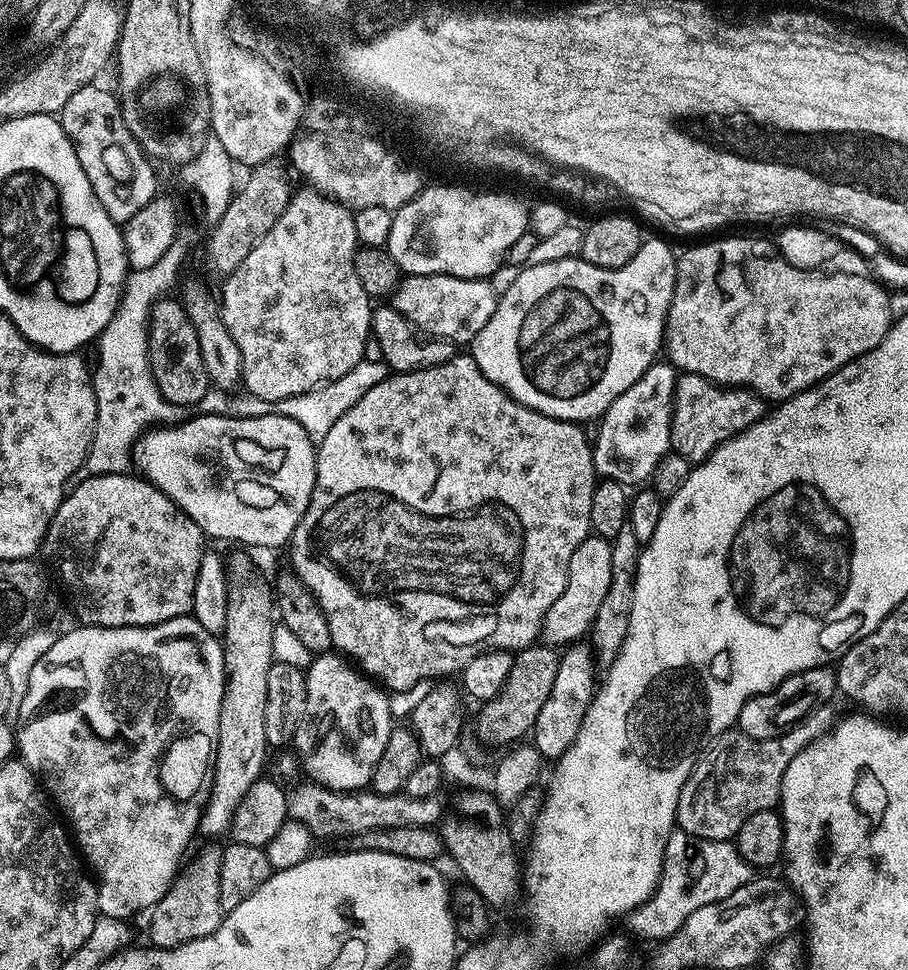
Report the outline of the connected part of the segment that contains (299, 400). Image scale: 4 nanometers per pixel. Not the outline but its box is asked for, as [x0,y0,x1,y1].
[198,359,390,446]

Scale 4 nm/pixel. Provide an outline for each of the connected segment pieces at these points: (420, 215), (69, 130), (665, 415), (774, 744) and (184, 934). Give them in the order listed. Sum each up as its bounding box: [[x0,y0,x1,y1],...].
[[386,184,529,280],[58,83,158,222],[592,362,677,486],[676,706,838,842],[147,843,226,948]]

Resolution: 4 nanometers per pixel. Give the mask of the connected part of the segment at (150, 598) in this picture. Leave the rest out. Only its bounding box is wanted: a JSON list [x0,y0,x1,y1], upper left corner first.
[42,475,206,628]

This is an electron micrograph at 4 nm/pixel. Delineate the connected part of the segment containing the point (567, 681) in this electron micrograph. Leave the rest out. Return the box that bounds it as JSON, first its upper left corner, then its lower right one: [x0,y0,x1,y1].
[530,642,594,761]

